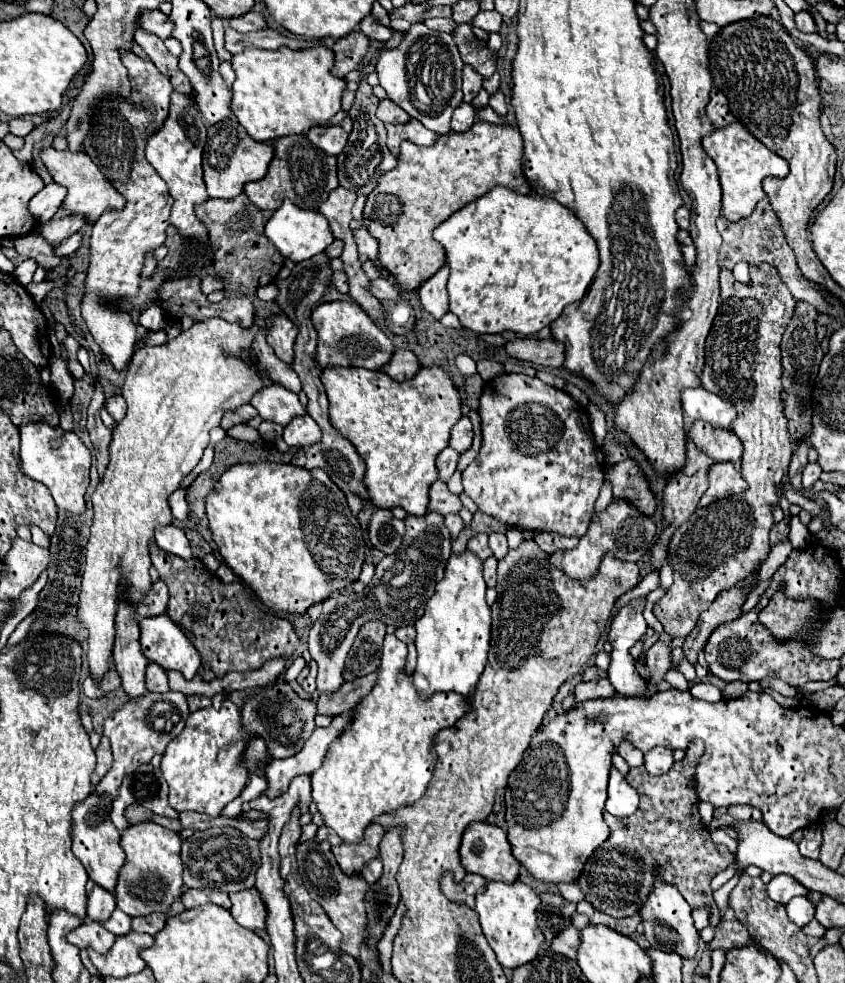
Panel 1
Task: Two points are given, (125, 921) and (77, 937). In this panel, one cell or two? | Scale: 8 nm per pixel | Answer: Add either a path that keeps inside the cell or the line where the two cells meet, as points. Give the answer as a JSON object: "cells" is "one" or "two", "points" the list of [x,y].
{"cells":"two","points":[[102,923],[102,925],[107,930],[109,930],[109,932],[115,934],[116,937]]}

